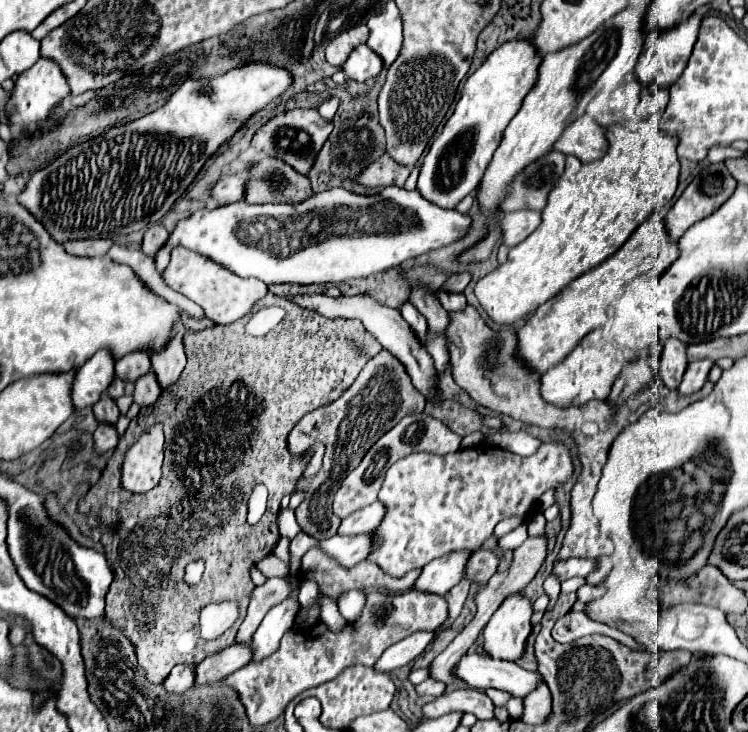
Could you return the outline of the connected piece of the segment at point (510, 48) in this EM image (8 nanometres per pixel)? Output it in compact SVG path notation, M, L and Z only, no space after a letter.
M511 40L495 50L463 86L461 100L447 120L441 136L431 144L417 180L423 198L443 208L455 208L469 192L477 190L505 128L519 112L525 94L533 88L541 64L535 46L527 40Z

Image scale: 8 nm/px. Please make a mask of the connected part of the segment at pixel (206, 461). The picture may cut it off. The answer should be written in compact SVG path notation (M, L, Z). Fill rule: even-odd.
M267 294L263 300L259 300L259 308L267 306L281 306L285 310L285 318L265 336L249 336L245 332L251 314L231 324L185 334L183 342L187 352L187 366L179 384L173 384L167 392L161 392L161 398L151 408L141 408L139 416L131 420L125 436L119 438L119 444L109 458L99 482L79 502L79 510L87 512L89 518L99 516L101 522L107 524L117 522L113 532L101 534L105 558L109 560L109 566L115 574L107 592L105 620L131 640L139 666L145 670L145 678L151 684L161 684L173 666L187 664L195 668L207 656L217 654L235 642L235 632L243 622L249 594L255 588L249 578L249 566L265 558L279 540L277 512L281 498L285 494L293 494L295 482L307 466L305 456L297 462L291 458L287 450L287 434L307 412L337 400L355 382L365 362L381 350L381 344L363 328L361 320L325 318L315 310L301 308L275 294ZM153 424L163 424L165 430L163 476L159 484L149 492L133 494L121 486L123 458L131 444L135 444L137 438ZM255 482L263 482L267 486L269 502L263 518L251 526L247 524L247 500ZM195 558L205 560L205 574L199 586L187 590L181 576L185 564ZM227 600L239 604L239 618L219 638L201 640L201 608L209 602Z

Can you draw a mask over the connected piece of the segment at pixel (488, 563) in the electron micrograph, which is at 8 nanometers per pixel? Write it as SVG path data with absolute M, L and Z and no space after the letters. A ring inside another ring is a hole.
M479 548L479 550L471 552L471 556L467 560L465 578L471 582L477 582L477 584L487 584L487 580L495 574L497 564L499 564L499 558L495 552Z

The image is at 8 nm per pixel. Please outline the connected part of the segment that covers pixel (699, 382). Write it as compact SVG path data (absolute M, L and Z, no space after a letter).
M695 360L687 366L685 370L685 376L677 388L679 394L693 394L693 392L699 392L703 388L703 384L707 382L707 376L709 376L709 370L711 370L713 362L711 360Z

